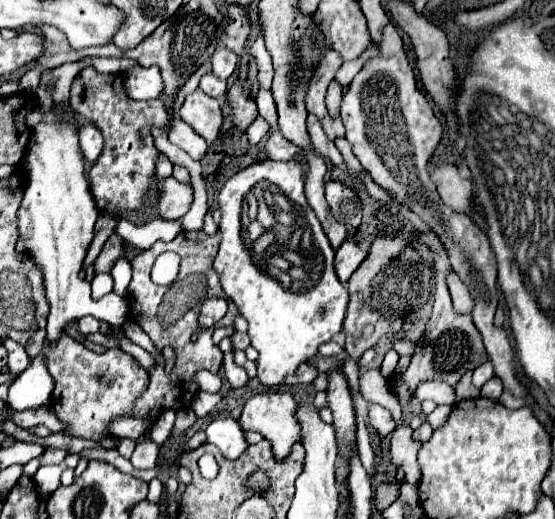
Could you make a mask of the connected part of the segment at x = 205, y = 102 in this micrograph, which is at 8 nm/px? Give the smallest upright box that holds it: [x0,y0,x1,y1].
[180,89,222,145]

